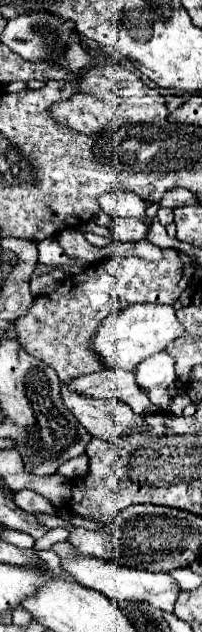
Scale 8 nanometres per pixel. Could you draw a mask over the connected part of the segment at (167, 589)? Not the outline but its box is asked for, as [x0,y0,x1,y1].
[51,541,181,613]

